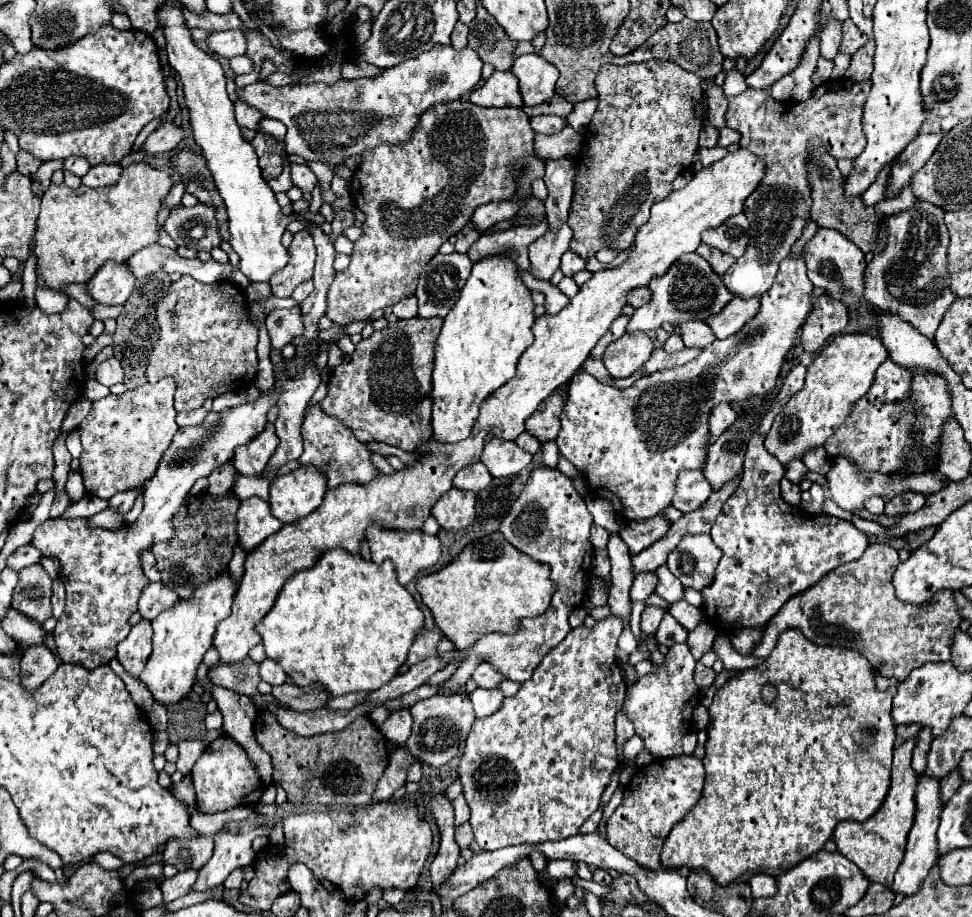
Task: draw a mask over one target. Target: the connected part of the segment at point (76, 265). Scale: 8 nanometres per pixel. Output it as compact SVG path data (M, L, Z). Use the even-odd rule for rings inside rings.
M135 163L123 169L121 179L113 187L91 189L81 185L79 189L69 189L67 185L51 183L43 195L33 241L33 253L37 257L37 275L41 275L43 285L53 291L61 291L69 283L87 283L105 261L127 261L145 245L157 243L157 211L161 209L161 201L169 193L171 185L173 181L165 171L157 171L147 163Z

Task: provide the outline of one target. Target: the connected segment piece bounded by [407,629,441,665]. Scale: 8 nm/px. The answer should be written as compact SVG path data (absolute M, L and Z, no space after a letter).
M423 631L417 641L413 643L411 651L409 651L409 659L407 659L407 665L413 665L417 661L423 661L427 657L435 657L437 655L437 643L439 643L439 635L433 633L433 631Z

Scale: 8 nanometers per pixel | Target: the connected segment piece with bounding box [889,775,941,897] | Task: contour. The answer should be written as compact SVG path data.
M927 775L919 777L919 785L917 785L917 813L915 813L915 823L909 831L909 841L907 841L907 849L905 849L905 857L895 873L895 881L889 885L889 889L893 893L901 893L901 895L913 895L921 889L929 869L937 863L937 825L939 825L939 815L941 815L941 799L937 797L937 785L939 781Z

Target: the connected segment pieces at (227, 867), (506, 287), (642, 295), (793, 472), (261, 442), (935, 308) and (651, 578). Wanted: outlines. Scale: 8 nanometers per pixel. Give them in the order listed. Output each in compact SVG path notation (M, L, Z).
M260 826L242 834L227 833L227 831L215 833L213 835L215 853L199 869L199 877L193 885L193 891L211 891L215 887L221 887L233 869L251 865L255 859L254 838L262 835L267 836L272 830L272 827Z
M507 255L487 257L473 265L473 271L461 291L461 297L445 317L441 335L437 337L435 343L435 361L433 361L433 379L431 379L433 383L431 389L433 437L431 439L433 441L459 443L465 437L469 437L479 417L481 403L501 385L505 385L511 377L515 377L515 367L519 357L533 343L533 333L531 333L531 325L535 321L533 309L535 303L531 299L531 291L523 285L523 281L517 275L517 265Z
M635 289L629 293L629 305L633 305L635 309L649 303L651 301L651 291L649 289Z
M795 459L789 463L785 470L785 477L794 484L800 484L804 475L807 473L807 468L801 460Z
M271 423L265 425L265 429L249 443L249 445L241 445L237 447L237 453L233 457L233 465L241 475L251 475L257 477L267 461L271 459L271 455L275 453L279 445L279 437L275 435L275 427Z
M917 201L915 207L891 215L887 219L885 249L873 257L865 271L865 297L883 311L899 315L929 339L933 339L943 313L955 301L947 271L949 233L943 215L941 207L927 201Z
M647 571L647 573L639 573L633 581L631 587L631 605L633 605L633 613L631 613L631 629L635 633L635 637L639 639L639 619L641 619L641 611L645 609L645 599L655 591L657 587L657 573L655 571Z

